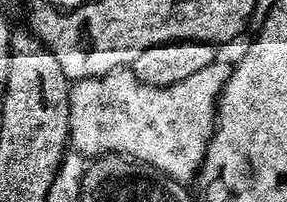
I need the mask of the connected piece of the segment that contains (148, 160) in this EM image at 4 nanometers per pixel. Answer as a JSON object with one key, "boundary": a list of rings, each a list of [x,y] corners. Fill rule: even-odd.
{"boundary":[[[215,60],[212,64],[208,64],[208,68],[200,68],[200,72],[195,72],[193,76],[187,76],[185,80],[180,80],[171,86],[150,86],[146,82],[140,81],[134,75],[133,69],[119,68],[108,72],[99,78],[79,78],[70,87],[70,104],[69,104],[69,120],[70,131],[68,133],[68,142],[70,142],[75,151],[79,154],[85,154],[87,159],[93,160],[101,158],[103,154],[124,154],[128,158],[134,159],[135,162],[144,162],[147,166],[152,166],[154,169],[167,174],[169,178],[174,178],[176,181],[183,184],[189,183],[202,169],[202,162],[206,158],[206,149],[210,143],[210,138],[213,136],[216,129],[216,119],[218,116],[218,98],[222,95],[222,89],[226,87],[226,79],[230,76],[231,67],[225,66],[222,60]]]}

